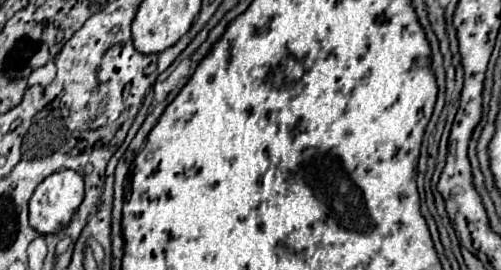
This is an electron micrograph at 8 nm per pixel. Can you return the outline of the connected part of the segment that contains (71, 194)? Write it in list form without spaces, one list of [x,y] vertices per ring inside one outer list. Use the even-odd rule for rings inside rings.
[[[63,169],[63,171],[57,171],[53,175],[49,175],[33,193],[31,197],[31,203],[29,203],[29,223],[35,231],[43,233],[43,235],[49,235],[49,233],[59,233],[63,231],[75,211],[79,209],[81,201],[85,197],[85,185],[83,185],[83,177],[75,171],[69,171],[69,169]]]

